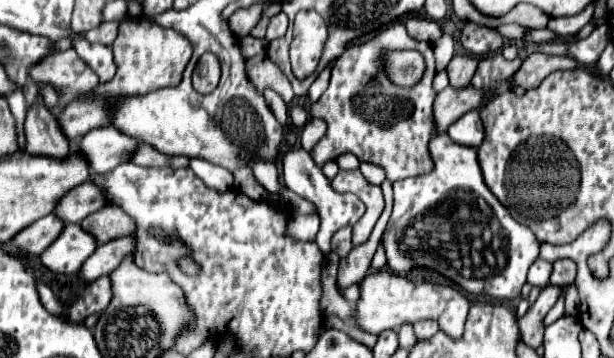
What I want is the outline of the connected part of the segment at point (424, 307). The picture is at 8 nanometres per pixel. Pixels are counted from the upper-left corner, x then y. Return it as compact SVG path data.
M380 270L374 274L368 274L362 282L360 282L360 300L356 306L356 318L354 322L372 334L380 334L384 330L398 330L402 324L414 324L418 320L436 320L440 330L446 332L450 338L460 338L464 334L464 322L466 322L466 306L470 308L470 304L466 304L466 298L452 286L444 286L444 284L414 284L408 282L404 276L392 274L388 270Z

